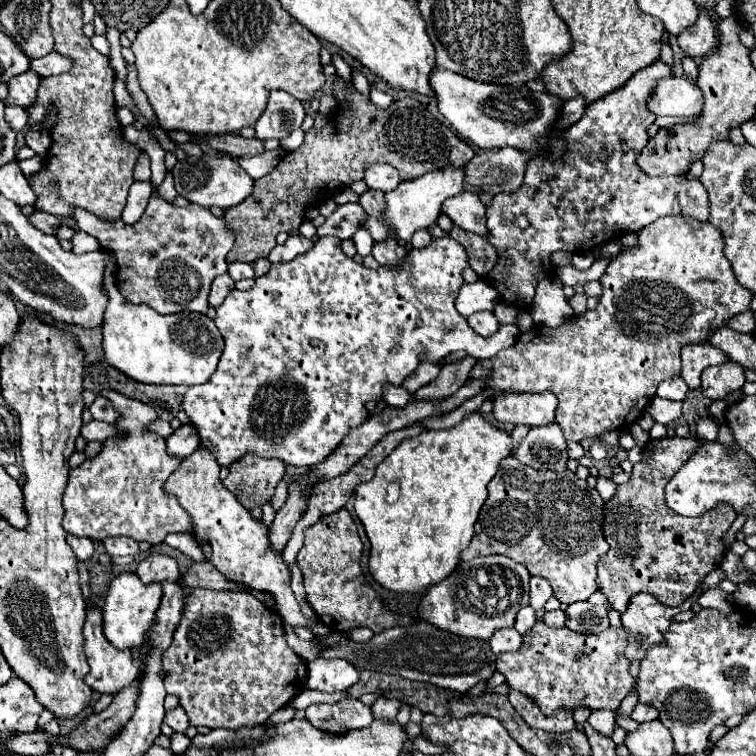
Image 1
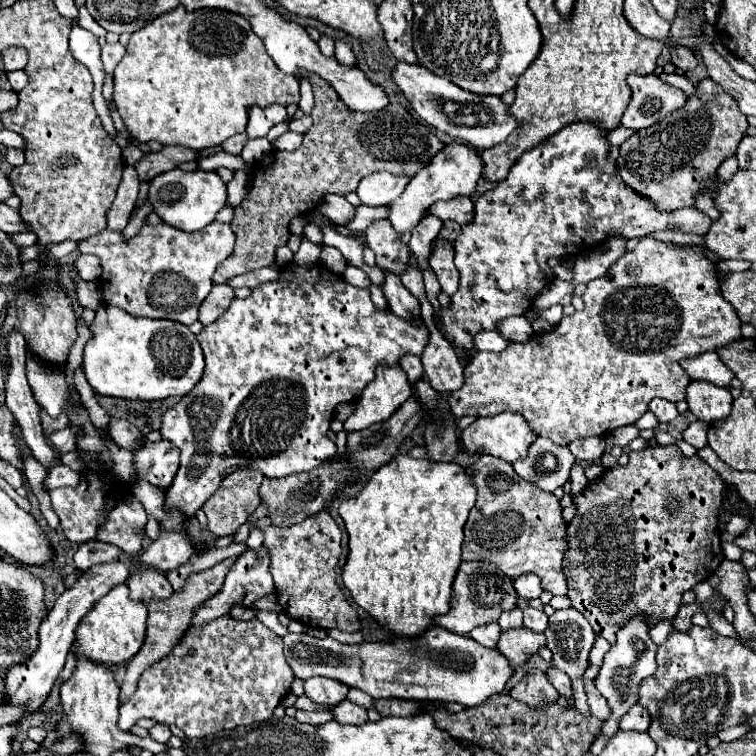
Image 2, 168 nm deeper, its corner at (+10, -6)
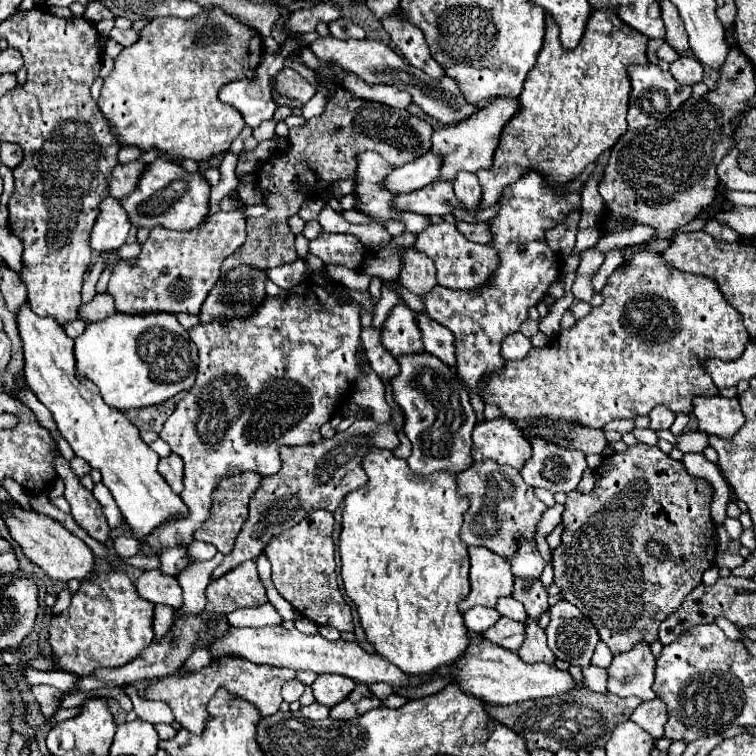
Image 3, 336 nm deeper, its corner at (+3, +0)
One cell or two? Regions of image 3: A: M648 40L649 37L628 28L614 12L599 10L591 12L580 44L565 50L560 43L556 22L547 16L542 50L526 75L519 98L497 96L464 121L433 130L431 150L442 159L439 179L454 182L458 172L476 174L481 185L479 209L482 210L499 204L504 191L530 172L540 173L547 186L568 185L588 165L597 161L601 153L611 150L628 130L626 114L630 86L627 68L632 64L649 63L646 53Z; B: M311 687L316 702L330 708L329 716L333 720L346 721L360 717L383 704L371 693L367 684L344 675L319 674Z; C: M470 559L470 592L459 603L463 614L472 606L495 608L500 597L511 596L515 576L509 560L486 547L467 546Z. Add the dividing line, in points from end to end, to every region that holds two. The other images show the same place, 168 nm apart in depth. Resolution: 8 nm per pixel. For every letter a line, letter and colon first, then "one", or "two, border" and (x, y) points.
A: two, border (519, 98), (519, 111), (501, 130), (490, 167), (480, 168), (475, 173)
B: two, border (357, 682), (338, 704), (334, 704), (330, 708)
C: one

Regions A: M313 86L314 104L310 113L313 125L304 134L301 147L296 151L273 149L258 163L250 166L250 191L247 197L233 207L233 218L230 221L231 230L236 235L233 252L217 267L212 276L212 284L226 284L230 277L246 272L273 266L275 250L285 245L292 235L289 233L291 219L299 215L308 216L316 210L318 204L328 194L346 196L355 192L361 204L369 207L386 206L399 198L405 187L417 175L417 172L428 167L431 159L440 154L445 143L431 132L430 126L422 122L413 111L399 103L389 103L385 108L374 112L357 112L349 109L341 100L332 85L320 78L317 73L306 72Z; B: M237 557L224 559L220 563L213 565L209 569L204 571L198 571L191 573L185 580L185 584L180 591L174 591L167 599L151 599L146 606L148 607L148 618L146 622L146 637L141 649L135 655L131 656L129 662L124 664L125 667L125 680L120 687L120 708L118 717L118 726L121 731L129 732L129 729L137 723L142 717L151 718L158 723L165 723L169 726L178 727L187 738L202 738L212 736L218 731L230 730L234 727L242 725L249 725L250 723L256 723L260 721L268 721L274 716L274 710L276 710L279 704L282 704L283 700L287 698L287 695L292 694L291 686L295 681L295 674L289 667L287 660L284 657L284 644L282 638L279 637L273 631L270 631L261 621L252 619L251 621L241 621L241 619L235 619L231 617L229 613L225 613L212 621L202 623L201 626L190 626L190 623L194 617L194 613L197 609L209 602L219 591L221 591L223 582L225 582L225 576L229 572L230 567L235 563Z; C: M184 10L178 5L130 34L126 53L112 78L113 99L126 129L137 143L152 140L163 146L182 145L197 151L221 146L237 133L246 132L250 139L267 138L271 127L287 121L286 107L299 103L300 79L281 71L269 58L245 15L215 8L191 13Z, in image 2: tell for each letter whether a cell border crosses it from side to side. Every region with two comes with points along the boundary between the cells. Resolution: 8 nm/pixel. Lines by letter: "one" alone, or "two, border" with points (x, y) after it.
A: two, border (409, 178), (405, 175), (393, 174), (387, 170), (371, 172), (358, 183), (355, 191)
B: two, border (189, 625), (166, 654), (142, 671), (131, 697), (127, 702), (120, 705)
C: two, border (285, 107), (282, 104), (275, 103), (252, 106), (248, 110), (246, 131)

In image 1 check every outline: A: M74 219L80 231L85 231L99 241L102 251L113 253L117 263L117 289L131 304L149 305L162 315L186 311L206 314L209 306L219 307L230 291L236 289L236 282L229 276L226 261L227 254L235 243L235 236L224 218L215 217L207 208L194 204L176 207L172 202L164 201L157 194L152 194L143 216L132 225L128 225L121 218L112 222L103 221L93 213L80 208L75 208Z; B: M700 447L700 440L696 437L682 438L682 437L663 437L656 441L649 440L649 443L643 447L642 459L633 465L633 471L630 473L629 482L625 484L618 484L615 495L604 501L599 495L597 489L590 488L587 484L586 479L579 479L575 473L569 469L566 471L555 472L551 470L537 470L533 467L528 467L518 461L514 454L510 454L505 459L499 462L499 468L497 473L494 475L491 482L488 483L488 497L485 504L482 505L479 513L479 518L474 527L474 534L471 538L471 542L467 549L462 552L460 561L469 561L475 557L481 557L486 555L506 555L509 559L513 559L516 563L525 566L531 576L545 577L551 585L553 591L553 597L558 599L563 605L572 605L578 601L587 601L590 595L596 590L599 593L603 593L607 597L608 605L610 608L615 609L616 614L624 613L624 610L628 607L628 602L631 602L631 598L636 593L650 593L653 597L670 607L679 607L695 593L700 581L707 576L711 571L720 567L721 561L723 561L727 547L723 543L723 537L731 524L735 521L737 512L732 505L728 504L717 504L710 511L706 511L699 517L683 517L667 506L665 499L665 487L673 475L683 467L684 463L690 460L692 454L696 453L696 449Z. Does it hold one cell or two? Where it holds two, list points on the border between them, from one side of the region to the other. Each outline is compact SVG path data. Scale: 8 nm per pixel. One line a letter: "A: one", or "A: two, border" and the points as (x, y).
A: two, border (227, 272), (222, 272), (212, 281), (207, 298), (209, 305)
B: two, border (604, 501), (601, 530), (609, 548), (597, 560), (595, 581), (598, 589)

